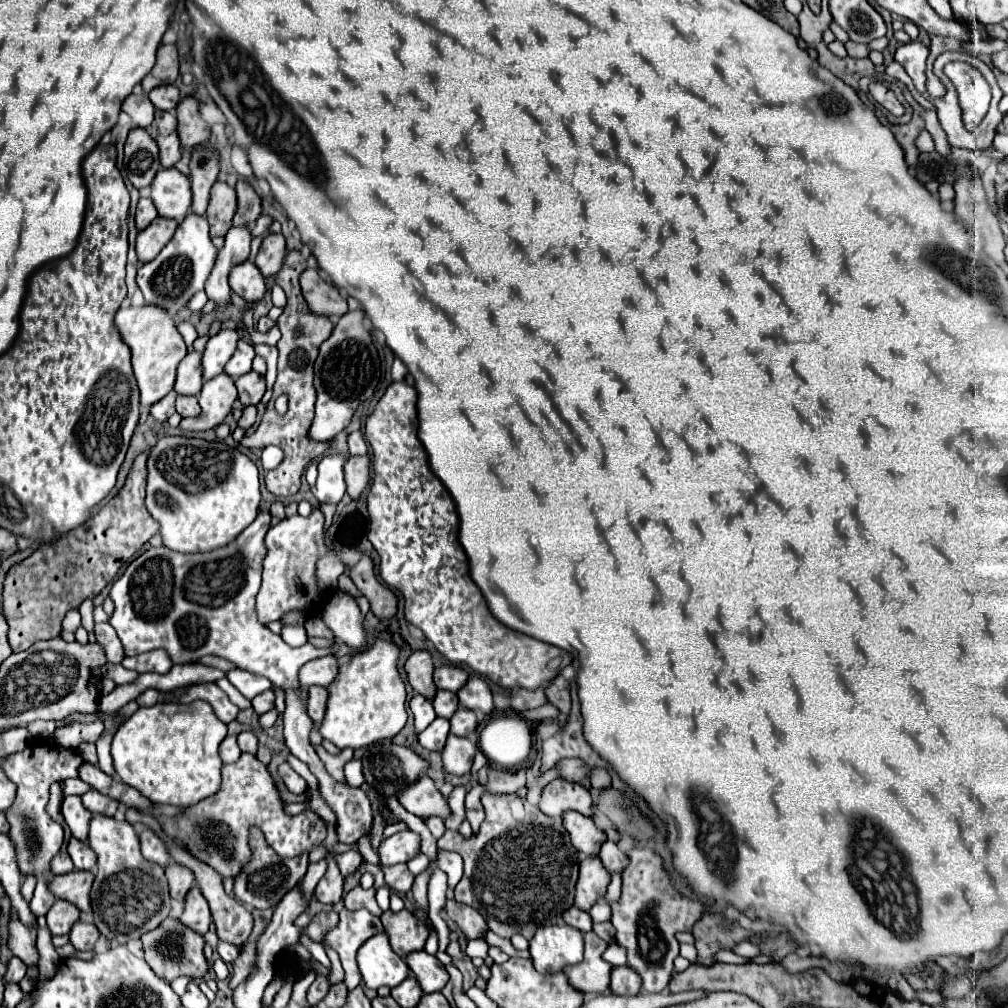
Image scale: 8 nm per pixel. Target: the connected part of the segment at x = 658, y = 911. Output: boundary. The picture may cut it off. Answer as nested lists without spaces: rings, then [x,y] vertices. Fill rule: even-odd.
[[[632,848],[626,852],[628,866],[622,870],[622,894],[612,908],[612,926],[616,928],[616,944],[626,950],[628,966],[642,978],[644,992],[664,990],[672,978],[672,962],[678,956],[676,932],[690,932],[700,920],[704,906],[682,898],[670,884],[670,876],[662,868],[662,858],[650,848]]]

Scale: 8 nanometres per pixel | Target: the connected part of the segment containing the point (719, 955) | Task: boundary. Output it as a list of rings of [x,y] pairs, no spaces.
[[[718,950],[714,954],[714,962],[732,962],[732,964],[746,964],[746,958],[740,958],[736,954],[732,954],[730,950]]]

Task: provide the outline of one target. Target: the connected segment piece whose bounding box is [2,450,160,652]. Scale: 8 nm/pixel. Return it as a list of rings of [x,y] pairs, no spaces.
[[[148,450],[138,454],[134,460],[134,466],[122,486],[122,490],[100,508],[98,514],[92,516],[92,520],[86,520],[86,524],[80,524],[78,528],[70,530],[66,536],[60,536],[58,540],[50,544],[42,544],[34,554],[24,558],[22,562],[14,564],[4,580],[4,596],[2,596],[2,608],[4,616],[8,620],[10,632],[8,642],[12,652],[22,652],[30,648],[36,640],[50,640],[60,634],[62,618],[68,610],[78,608],[86,598],[94,598],[100,594],[100,590],[112,582],[112,578],[118,574],[120,566],[128,562],[160,528],[158,522],[150,516],[150,512],[144,506],[146,496],[146,460]]]

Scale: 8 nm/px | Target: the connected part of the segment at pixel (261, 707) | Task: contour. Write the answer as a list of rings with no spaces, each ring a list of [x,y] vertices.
[[[266,690],[262,694],[258,694],[256,698],[252,698],[252,706],[258,714],[264,714],[268,710],[274,708],[274,692],[272,690]]]

